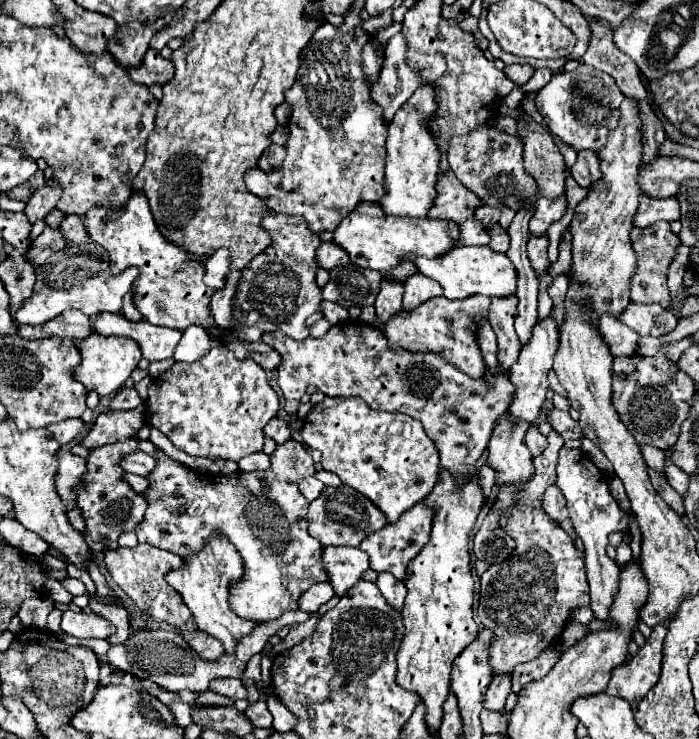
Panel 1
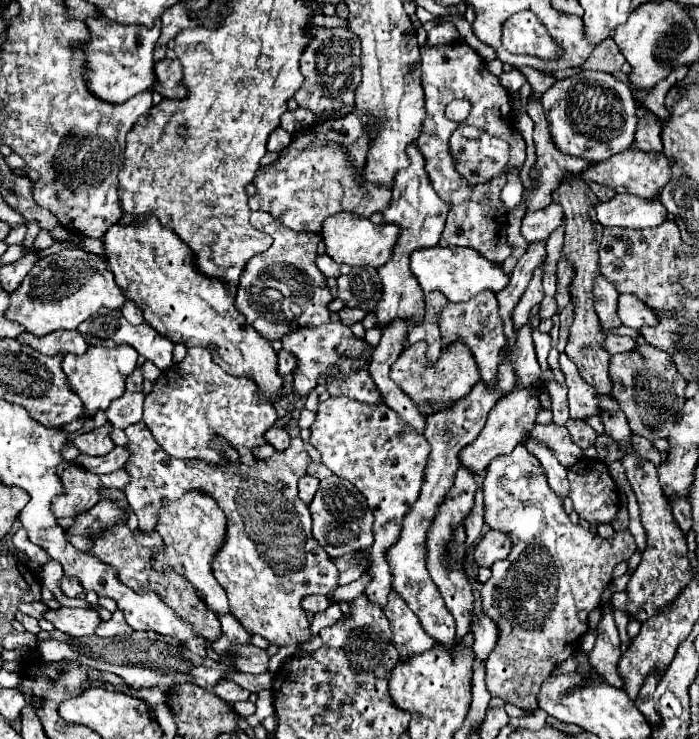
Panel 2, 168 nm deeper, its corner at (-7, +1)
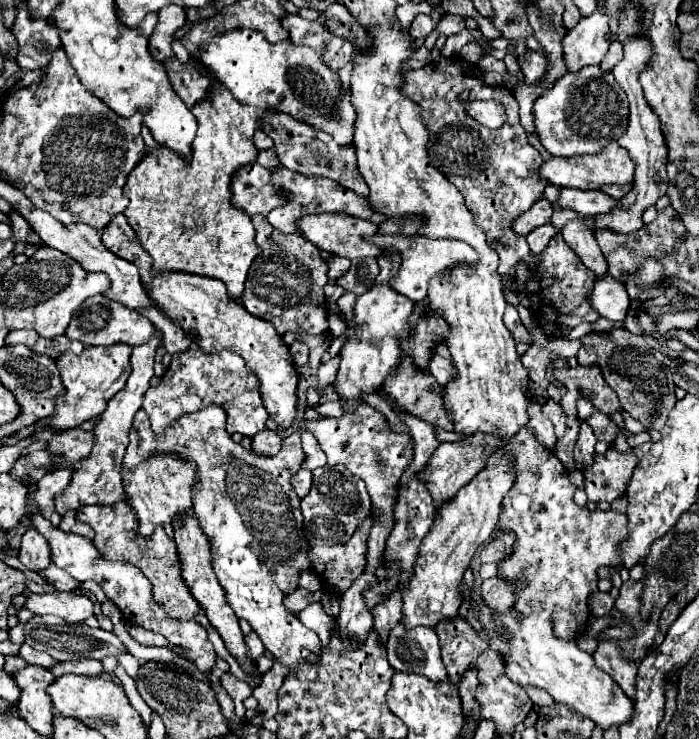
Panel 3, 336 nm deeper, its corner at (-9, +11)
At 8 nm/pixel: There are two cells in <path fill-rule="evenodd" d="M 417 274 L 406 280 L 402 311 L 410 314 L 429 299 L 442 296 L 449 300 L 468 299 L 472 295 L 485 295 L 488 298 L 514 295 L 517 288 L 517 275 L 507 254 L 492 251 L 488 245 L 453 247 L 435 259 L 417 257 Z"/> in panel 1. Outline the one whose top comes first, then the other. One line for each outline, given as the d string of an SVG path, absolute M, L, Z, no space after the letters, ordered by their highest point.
M488 245L453 247L435 259L417 257L417 271L439 283L442 297L449 300L468 299L472 295L485 295L488 298L514 295L517 288L517 275L507 254L492 251Z
M419 272L406 280L404 296L402 300L402 311L410 314L417 307L422 306L429 299L442 296L443 290L434 279L426 277Z

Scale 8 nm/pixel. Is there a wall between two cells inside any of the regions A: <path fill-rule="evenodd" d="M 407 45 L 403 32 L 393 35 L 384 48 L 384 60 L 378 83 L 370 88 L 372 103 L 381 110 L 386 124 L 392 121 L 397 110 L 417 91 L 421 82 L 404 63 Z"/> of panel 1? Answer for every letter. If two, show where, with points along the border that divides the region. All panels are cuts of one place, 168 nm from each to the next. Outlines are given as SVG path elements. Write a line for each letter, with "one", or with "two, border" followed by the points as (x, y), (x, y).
A: one

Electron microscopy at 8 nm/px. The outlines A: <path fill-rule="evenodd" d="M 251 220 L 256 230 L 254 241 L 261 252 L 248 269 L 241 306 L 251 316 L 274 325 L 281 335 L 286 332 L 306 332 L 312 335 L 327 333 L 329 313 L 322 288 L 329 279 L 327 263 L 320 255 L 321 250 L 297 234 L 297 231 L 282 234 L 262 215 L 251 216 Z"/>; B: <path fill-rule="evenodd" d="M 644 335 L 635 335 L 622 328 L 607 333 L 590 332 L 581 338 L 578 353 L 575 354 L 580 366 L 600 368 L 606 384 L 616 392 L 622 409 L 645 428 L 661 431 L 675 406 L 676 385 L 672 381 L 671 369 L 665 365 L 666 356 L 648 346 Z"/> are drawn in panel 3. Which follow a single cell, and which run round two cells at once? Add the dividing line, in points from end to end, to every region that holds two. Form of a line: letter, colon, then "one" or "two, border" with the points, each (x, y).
A: one
B: one

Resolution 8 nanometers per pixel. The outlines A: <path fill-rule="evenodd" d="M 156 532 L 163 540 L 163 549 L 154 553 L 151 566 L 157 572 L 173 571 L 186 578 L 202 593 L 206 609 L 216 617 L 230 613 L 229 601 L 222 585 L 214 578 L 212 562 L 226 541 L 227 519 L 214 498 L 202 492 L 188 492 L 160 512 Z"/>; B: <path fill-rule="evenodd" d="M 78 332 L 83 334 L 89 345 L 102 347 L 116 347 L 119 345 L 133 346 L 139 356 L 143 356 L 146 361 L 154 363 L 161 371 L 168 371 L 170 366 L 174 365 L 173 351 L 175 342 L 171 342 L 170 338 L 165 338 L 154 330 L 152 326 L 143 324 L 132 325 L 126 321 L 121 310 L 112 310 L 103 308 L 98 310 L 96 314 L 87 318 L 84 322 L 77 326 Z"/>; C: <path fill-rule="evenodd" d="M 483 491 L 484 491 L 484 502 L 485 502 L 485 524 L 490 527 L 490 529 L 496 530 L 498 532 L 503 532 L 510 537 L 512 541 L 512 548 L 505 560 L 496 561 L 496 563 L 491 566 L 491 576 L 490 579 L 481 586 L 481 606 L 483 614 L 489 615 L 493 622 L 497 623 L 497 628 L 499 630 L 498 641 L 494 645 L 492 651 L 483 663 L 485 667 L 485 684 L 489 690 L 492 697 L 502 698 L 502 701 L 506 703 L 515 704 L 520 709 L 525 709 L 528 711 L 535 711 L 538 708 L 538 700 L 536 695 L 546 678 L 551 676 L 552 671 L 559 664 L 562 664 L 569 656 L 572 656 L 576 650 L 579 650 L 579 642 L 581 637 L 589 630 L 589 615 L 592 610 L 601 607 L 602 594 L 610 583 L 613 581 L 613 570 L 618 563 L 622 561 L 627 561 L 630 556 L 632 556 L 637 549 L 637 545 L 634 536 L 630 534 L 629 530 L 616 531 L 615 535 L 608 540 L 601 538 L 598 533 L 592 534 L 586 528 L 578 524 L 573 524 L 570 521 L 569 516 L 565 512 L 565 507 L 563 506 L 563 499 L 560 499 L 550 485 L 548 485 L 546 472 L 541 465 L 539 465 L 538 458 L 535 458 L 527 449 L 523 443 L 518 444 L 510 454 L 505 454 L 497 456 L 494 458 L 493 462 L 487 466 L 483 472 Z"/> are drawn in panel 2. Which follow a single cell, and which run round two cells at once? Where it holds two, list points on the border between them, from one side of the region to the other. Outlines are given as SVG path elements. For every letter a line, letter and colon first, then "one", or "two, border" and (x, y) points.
A: one
B: one
C: one

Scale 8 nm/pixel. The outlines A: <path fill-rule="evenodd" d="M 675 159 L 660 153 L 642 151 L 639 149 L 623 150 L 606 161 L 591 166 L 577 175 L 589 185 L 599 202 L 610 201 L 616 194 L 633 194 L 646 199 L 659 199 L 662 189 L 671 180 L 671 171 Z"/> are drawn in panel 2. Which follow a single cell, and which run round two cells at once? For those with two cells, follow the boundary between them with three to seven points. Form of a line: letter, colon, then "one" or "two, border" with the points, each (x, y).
A: two, border (588, 184), (596, 181), (617, 192)

